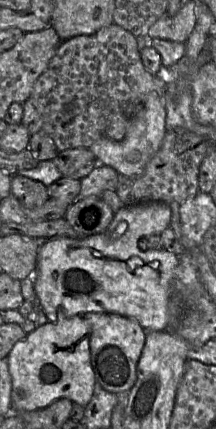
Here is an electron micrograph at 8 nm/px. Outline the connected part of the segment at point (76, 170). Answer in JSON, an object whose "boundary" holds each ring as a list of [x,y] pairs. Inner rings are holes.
{"boundary":[[[73,148],[61,151],[53,159],[62,176],[82,180],[85,178],[98,161],[89,148]]]}

